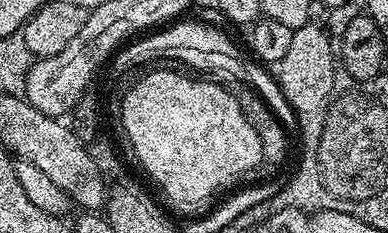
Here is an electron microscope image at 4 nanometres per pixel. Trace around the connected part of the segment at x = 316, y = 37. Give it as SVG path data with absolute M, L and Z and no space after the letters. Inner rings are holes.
M307 23L294 28L293 42L277 64L274 78L297 116L320 115L328 107L337 91L335 67L337 71L337 51L332 36L322 26Z

